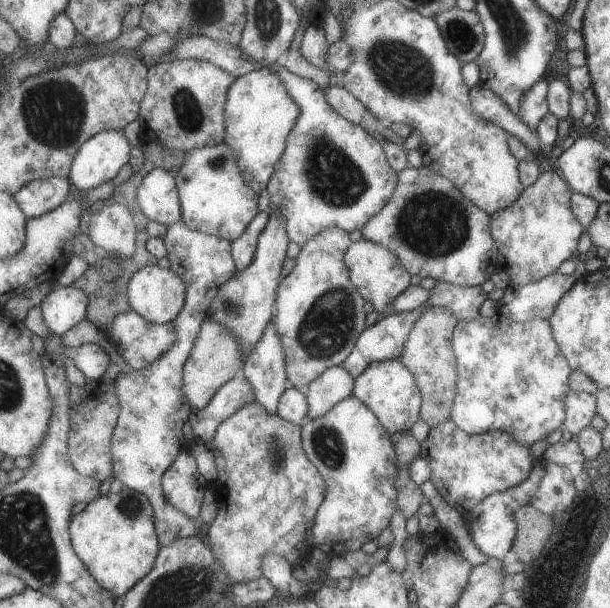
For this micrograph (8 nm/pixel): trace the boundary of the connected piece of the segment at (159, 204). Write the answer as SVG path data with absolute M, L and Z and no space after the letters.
M166 168L153 169L143 177L138 199L141 211L151 221L157 221L168 228L183 221L177 178Z

